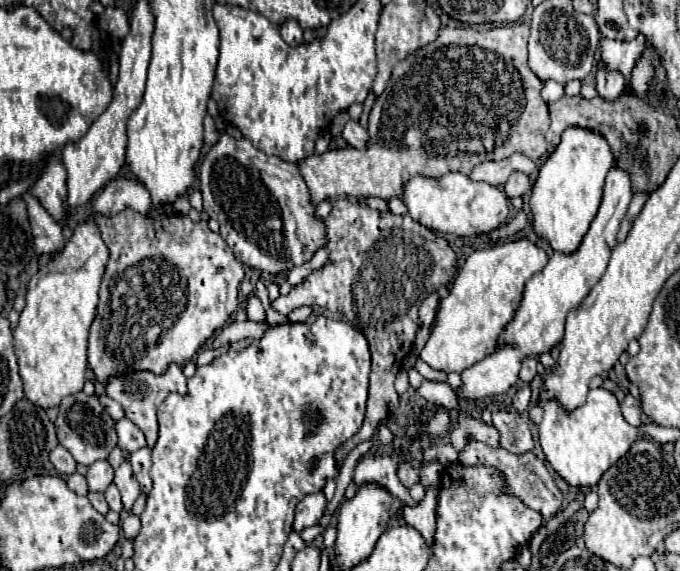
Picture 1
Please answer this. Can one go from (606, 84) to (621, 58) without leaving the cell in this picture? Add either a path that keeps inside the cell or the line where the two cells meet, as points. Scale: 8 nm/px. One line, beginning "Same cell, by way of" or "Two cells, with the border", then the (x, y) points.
Two cells, with the border (605, 66), (607, 66), (609, 69), (616, 69), (617, 71), (620, 71), (621, 75), (624, 75), (624, 78), (627, 79)

